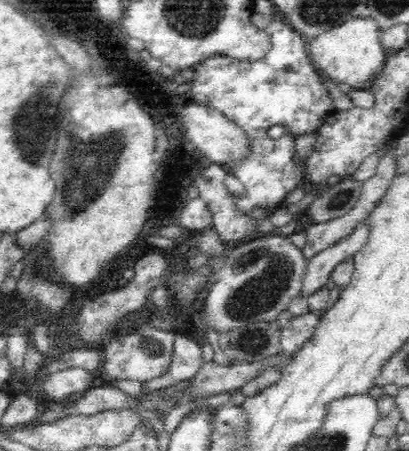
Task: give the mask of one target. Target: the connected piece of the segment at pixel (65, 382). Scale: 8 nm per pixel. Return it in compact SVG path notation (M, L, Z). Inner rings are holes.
M71 365L71 367L50 372L41 385L43 393L56 401L69 398L76 392L85 393L93 387L93 381L95 381L91 372L93 371L83 365Z

